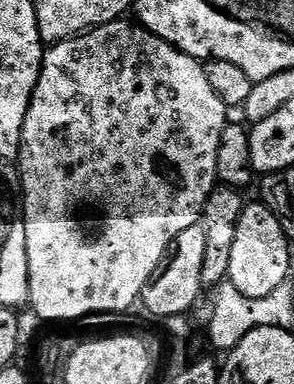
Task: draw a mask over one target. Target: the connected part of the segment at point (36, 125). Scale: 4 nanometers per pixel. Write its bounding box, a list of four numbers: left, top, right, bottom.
[21,19,227,320]

